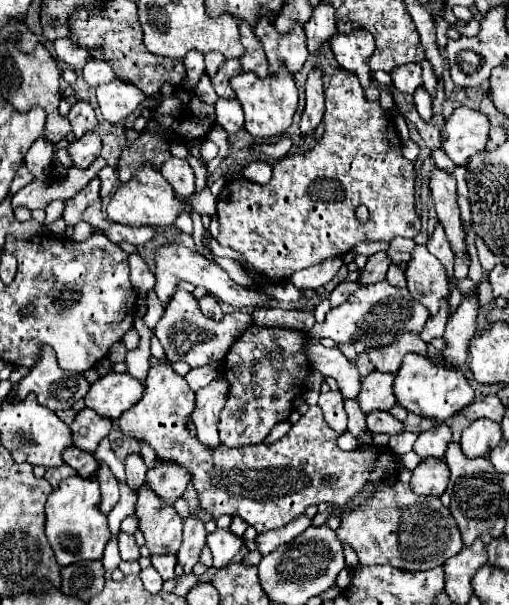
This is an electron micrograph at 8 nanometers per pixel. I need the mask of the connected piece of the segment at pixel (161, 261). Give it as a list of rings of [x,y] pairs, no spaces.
[[[171,243],[171,245],[161,245],[157,251],[155,251],[155,293],[157,297],[161,299],[163,307],[169,303],[171,295],[175,293],[175,287],[179,281],[189,281],[193,285],[203,285],[211,295],[215,295],[217,299],[221,299],[223,303],[229,303],[233,307],[267,307],[269,305],[269,297],[263,295],[263,293],[257,293],[257,291],[247,291],[243,287],[239,287],[235,281],[229,279],[229,275],[213,261],[205,259],[201,253],[197,251],[191,251],[187,247],[179,247],[177,243]]]

